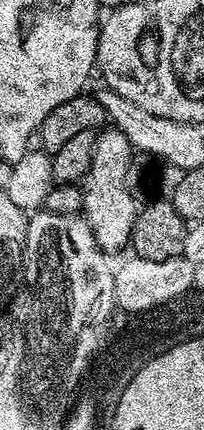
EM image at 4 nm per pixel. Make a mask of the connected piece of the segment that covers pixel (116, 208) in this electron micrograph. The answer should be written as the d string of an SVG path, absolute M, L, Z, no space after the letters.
M104 128L96 134L92 163L82 180L84 209L82 216L94 232L94 240L101 250L113 252L129 245L132 240L134 220L138 213L137 195L128 186L128 173L134 165L134 151L130 140L121 130Z

